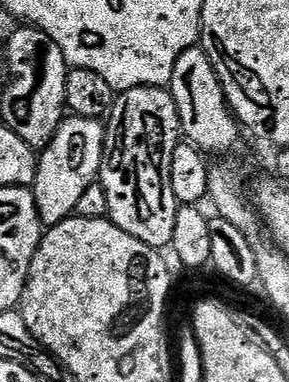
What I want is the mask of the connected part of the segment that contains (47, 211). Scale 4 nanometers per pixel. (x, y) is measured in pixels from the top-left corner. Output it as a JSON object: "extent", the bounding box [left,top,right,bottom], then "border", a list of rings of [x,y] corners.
{"extent":[33,118,105,227],"border":[[[64,118],[53,141],[42,148],[35,168],[33,190],[41,221],[47,227],[55,227],[61,221],[75,215],[77,201],[81,201],[85,189],[99,178],[103,164],[103,141],[105,127],[97,119]]]}

